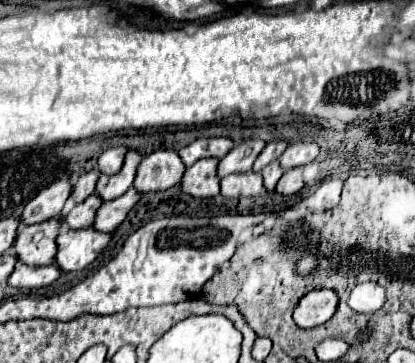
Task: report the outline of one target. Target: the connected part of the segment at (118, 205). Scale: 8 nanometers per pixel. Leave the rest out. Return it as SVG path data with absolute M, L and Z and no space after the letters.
M130 188L120 198L110 200L110 202L104 202L102 208L98 210L96 220L94 220L92 226L96 230L100 230L100 232L114 232L124 222L124 218L128 216L128 212L138 204L140 198L142 198L142 192Z

